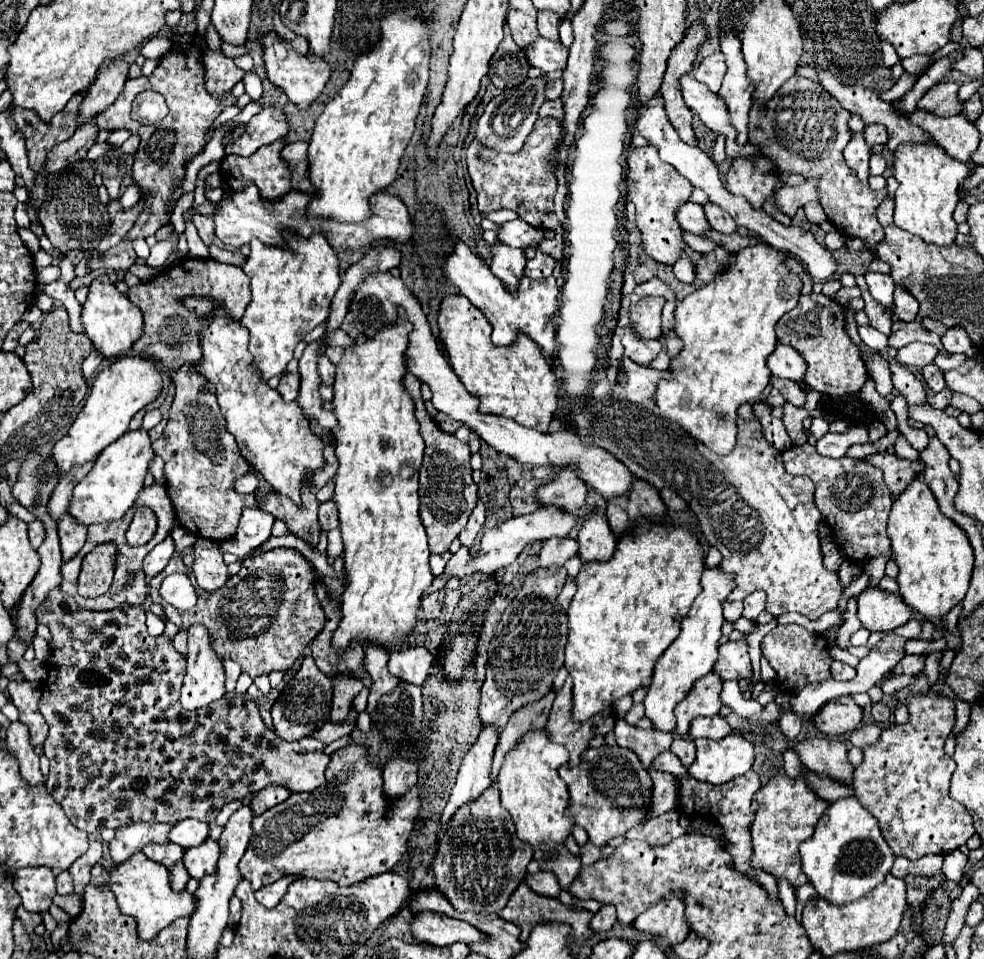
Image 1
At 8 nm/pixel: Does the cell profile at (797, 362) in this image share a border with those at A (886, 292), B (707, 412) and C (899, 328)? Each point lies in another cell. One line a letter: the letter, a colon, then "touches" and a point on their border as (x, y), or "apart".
A: apart
B: touches (767, 357)
C: apart

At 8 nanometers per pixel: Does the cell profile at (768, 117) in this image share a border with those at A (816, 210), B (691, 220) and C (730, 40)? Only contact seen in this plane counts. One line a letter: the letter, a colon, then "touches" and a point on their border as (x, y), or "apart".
A: touches (823, 209)
B: apart
C: touches (747, 123)

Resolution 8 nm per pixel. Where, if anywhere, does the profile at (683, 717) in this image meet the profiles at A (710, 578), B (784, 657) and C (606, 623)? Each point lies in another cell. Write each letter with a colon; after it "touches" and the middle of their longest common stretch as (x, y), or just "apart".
A: touches (685, 697)
B: apart
C: apart

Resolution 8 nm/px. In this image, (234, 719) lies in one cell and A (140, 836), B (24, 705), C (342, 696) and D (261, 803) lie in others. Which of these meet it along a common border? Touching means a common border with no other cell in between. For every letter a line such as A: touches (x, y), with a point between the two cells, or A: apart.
A: touches (144, 821)
B: touches (42, 714)
C: apart
D: touches (269, 785)

